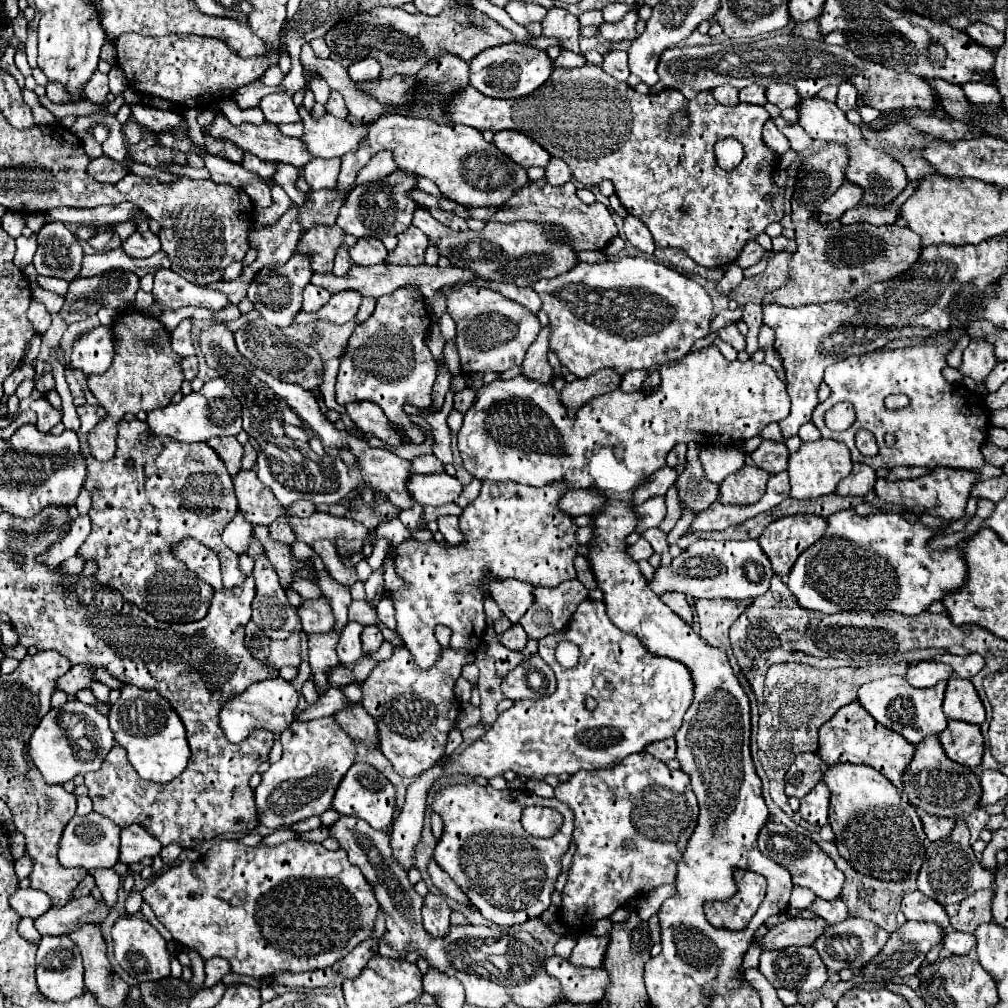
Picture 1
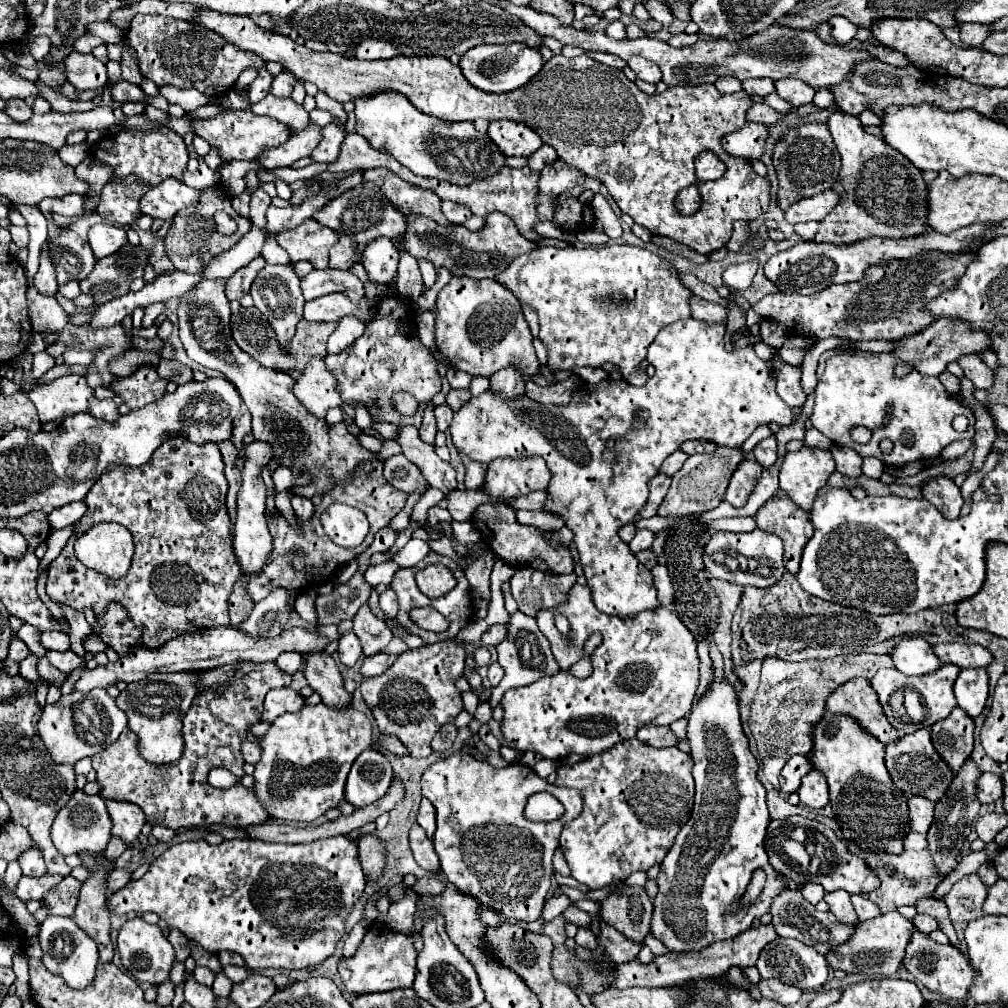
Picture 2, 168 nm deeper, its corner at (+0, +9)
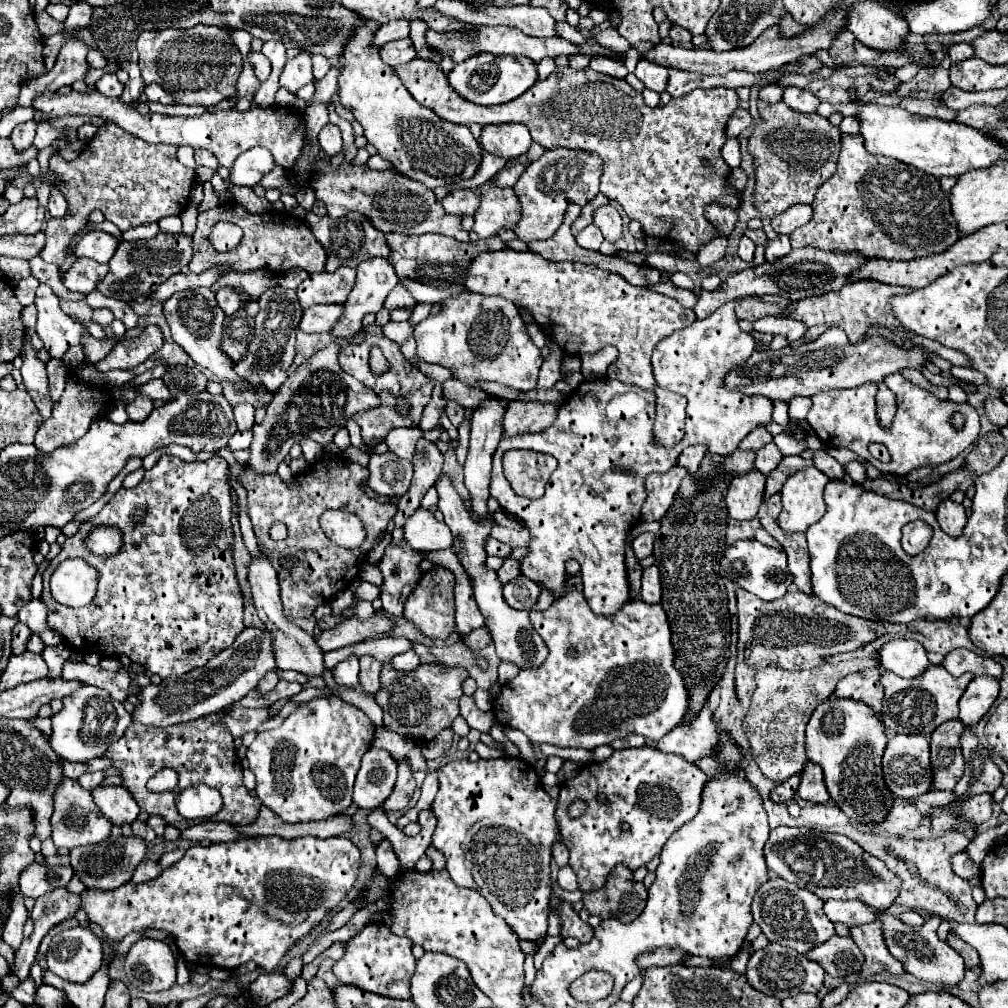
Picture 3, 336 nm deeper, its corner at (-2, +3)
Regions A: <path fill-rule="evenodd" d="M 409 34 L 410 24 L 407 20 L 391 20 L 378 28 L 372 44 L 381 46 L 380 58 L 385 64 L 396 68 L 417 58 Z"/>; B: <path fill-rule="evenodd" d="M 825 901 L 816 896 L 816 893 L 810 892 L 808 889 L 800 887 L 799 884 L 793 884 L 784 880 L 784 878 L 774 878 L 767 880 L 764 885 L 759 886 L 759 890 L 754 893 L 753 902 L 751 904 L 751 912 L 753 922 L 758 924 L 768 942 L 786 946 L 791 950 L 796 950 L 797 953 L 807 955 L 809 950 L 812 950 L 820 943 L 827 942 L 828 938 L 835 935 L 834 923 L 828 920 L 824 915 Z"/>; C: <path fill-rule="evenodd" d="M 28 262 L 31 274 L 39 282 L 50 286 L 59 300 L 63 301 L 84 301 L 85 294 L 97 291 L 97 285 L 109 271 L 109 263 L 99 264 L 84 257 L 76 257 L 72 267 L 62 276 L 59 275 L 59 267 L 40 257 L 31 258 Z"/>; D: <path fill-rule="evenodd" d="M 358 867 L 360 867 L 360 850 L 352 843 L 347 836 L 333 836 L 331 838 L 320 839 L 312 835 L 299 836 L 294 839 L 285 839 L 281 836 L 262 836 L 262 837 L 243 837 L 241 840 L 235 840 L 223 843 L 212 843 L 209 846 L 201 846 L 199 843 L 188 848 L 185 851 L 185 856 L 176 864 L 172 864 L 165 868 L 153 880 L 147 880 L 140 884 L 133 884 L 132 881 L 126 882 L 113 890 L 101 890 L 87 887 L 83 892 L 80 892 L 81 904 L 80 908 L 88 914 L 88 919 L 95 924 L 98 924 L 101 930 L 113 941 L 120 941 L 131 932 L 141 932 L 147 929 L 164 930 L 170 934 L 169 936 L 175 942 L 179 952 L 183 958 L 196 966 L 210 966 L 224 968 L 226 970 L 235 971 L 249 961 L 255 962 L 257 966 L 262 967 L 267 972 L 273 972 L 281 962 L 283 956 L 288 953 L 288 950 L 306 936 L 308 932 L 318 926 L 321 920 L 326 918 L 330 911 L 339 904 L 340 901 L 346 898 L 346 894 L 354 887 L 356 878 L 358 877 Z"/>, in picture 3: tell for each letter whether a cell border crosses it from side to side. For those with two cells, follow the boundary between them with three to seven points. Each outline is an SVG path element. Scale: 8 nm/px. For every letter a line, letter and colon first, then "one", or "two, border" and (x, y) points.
A: two, border (408, 37), (386, 41), (381, 46)
B: one
C: two, border (60, 276), (61, 282), (70, 291), (81, 291), (84, 294)
D: one

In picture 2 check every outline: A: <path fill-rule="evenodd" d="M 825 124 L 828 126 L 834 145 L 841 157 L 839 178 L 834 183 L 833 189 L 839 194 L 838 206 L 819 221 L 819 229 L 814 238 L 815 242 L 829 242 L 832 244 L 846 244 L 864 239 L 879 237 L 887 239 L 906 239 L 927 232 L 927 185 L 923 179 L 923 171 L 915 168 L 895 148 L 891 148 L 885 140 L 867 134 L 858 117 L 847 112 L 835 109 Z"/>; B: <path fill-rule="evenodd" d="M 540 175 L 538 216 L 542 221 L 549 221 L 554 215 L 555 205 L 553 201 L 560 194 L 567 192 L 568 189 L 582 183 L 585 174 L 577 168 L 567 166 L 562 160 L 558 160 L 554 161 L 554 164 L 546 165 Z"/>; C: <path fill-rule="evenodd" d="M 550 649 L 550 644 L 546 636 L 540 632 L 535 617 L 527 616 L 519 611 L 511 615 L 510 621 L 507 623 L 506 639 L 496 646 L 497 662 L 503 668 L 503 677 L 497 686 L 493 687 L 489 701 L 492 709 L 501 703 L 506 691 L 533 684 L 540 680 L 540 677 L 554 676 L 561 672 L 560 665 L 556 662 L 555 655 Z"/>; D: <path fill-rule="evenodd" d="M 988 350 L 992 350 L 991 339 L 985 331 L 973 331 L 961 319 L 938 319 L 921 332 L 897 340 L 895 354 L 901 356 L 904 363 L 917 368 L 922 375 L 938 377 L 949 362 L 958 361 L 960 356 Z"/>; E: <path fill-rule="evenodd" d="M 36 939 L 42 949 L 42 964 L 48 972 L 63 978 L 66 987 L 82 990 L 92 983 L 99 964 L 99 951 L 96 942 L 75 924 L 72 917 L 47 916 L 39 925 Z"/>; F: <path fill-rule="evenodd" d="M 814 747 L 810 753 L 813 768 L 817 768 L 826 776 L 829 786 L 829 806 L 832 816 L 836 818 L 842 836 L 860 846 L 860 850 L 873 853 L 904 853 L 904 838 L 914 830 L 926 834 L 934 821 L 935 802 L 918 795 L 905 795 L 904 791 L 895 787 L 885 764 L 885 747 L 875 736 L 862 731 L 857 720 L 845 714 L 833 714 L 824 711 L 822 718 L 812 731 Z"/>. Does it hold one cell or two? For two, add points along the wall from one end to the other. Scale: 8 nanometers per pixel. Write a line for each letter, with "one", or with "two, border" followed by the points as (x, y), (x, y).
A: one
B: one
C: one
D: one
E: one
F: two, border (908, 796), (906, 798), (906, 805), (911, 829)

